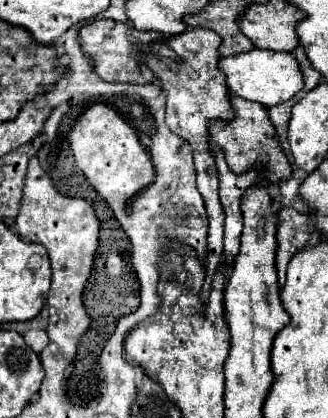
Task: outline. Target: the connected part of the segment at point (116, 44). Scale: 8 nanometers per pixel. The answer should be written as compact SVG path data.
M93 20L79 30L79 44L83 48L83 54L89 58L91 66L95 68L95 74L103 78L105 82L135 82L135 84L147 84L155 80L153 72L147 68L147 64L139 58L139 46L147 42L163 40L161 34L155 32L139 32L129 22L115 22L115 20Z

